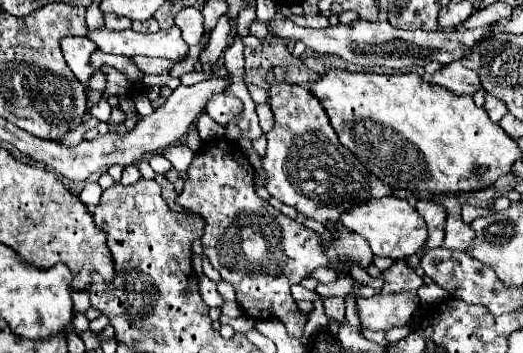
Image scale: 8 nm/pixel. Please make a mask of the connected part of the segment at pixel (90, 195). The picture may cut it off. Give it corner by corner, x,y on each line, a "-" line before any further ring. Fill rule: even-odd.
87,183
85,189
81,191
79,199
81,199
87,207
95,207
95,205
99,203
99,199
101,199
101,187
99,187
97,183

